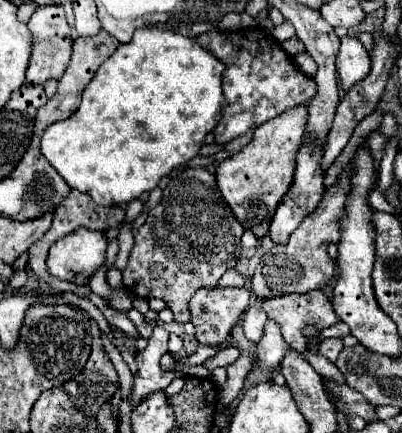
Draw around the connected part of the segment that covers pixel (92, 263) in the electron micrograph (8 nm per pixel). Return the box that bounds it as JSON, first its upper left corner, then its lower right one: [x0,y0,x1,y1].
[47,229,107,281]

